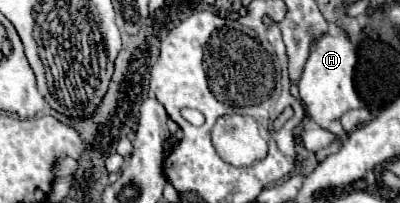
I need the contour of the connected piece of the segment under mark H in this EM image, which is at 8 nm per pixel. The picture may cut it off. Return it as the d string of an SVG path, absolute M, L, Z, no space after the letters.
M342 29L336 35L322 33L310 49L310 57L304 65L302 79L298 83L300 99L306 105L306 113L320 127L336 133L340 139L346 139L346 131L340 125L342 113L360 107L360 99L354 89L354 65L356 65L356 45L350 41L350 37Z

